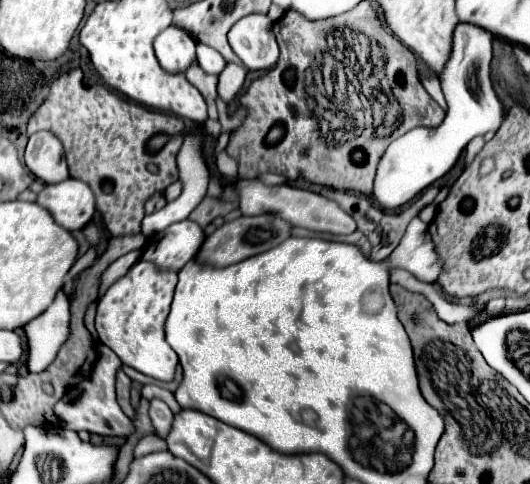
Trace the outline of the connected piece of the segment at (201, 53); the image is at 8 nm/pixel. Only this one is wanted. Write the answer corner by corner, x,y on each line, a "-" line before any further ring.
198,43
198,47
196,47
196,57
198,57
200,67
202,67
204,71
212,73
212,75
220,75
220,71
224,71
224,67
226,67
224,57
222,57
218,51
214,51
212,47
208,47
208,45

